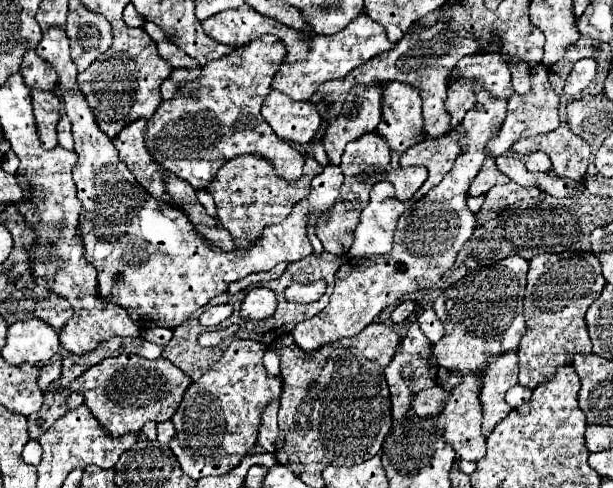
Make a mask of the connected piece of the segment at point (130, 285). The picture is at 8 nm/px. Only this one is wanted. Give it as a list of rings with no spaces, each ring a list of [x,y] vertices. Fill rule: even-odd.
[[[61,92],[65,112],[73,124],[75,152],[79,156],[73,180],[83,204],[79,230],[85,242],[87,262],[97,270],[99,292],[113,304],[125,308],[141,330],[177,328],[213,296],[227,292],[231,282],[253,272],[267,272],[279,262],[303,260],[313,252],[307,238],[307,218],[311,212],[327,210],[337,202],[345,178],[339,166],[325,166],[325,170],[313,178],[309,198],[295,204],[291,216],[281,224],[263,228],[259,242],[255,240],[249,248],[225,252],[199,236],[179,208],[155,200],[133,178],[127,166],[117,158],[111,138],[95,124],[83,94]],[[117,274],[123,278],[115,280]]]

